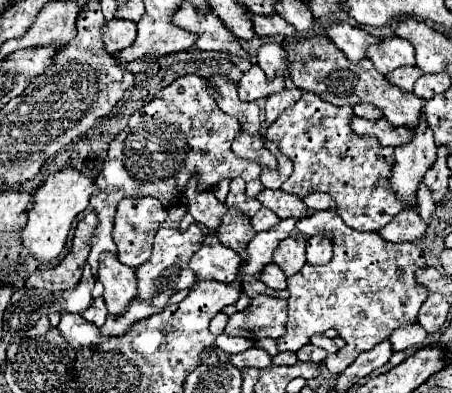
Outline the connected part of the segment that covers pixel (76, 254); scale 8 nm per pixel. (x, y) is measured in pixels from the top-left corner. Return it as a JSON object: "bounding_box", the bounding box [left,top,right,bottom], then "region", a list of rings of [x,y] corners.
{"bounding_box":[26,211,98,291],"region":[[[92,211],[76,225],[70,253],[58,265],[28,275],[26,287],[46,289],[46,291],[64,291],[76,287],[82,277],[82,267],[90,255],[90,241],[96,225],[98,225],[98,215]]]}

